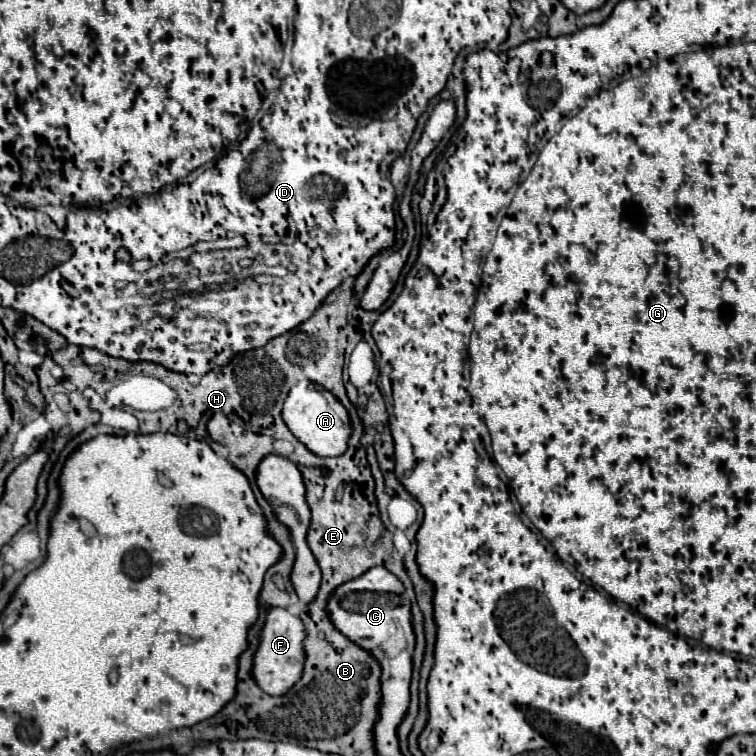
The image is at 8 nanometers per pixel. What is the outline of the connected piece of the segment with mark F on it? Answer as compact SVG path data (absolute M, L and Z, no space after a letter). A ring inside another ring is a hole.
M268 608L266 622L260 630L260 644L252 658L252 678L266 694L280 696L282 692L286 692L286 688L290 688L290 684L294 684L294 680L298 680L298 676L302 676L302 622L286 608Z

